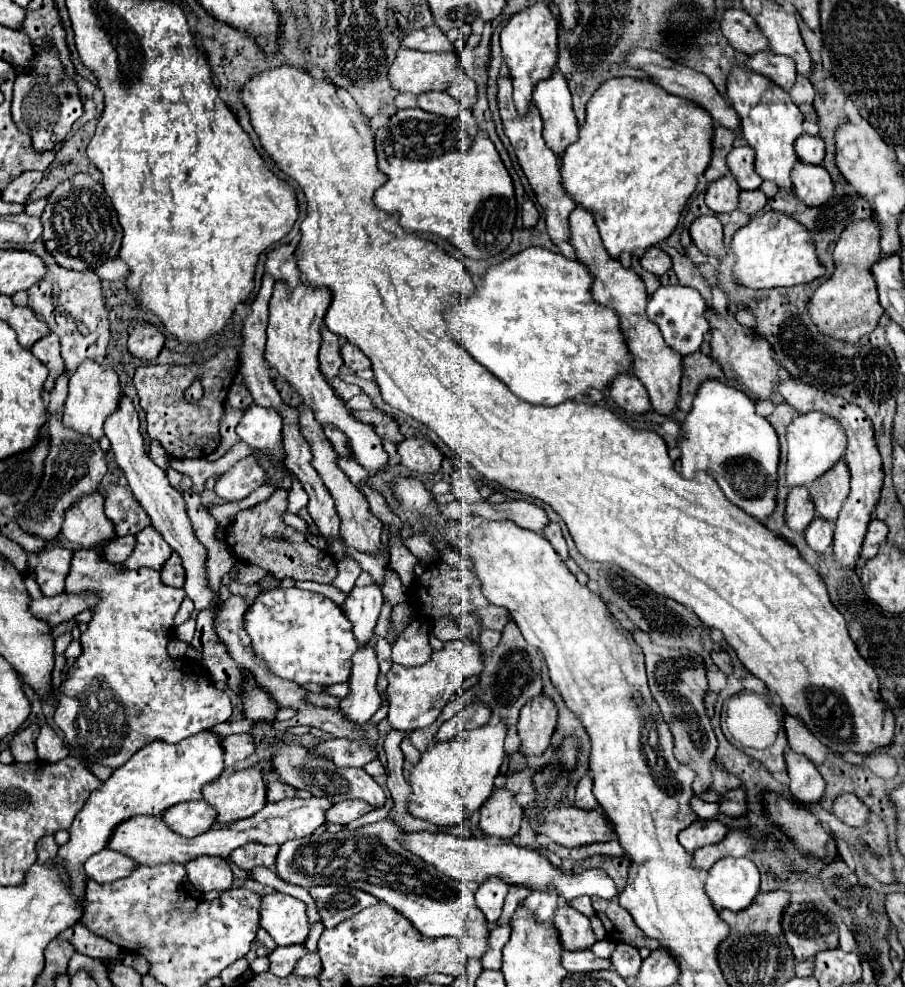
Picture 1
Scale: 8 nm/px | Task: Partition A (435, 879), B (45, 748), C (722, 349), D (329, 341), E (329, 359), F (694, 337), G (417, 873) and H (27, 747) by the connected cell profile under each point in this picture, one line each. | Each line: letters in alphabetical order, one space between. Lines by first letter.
A G
B
C
D E
F
H

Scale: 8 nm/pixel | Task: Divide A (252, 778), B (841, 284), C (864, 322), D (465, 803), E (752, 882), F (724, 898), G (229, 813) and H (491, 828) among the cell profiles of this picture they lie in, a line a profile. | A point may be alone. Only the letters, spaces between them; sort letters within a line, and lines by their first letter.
A G
B C
D
E F
H

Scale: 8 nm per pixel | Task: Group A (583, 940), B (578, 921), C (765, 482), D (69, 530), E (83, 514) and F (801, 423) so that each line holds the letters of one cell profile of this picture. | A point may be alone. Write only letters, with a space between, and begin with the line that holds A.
A B
C
D E
F

